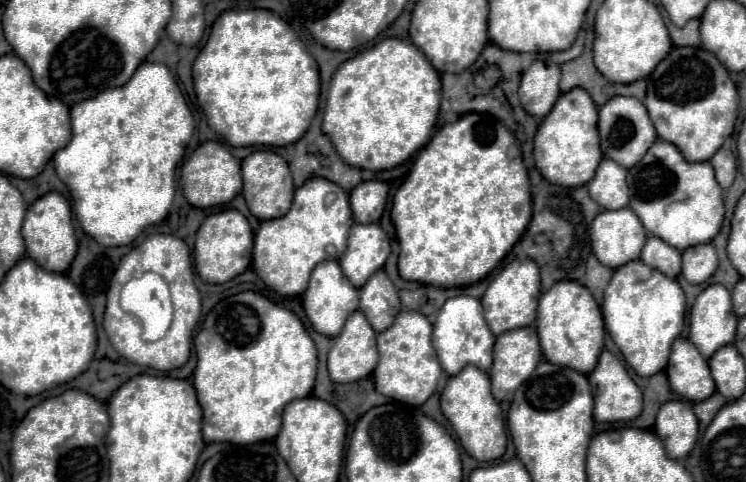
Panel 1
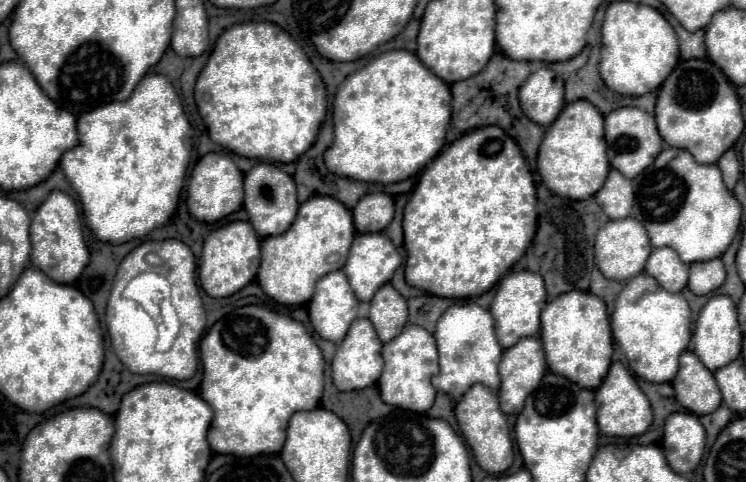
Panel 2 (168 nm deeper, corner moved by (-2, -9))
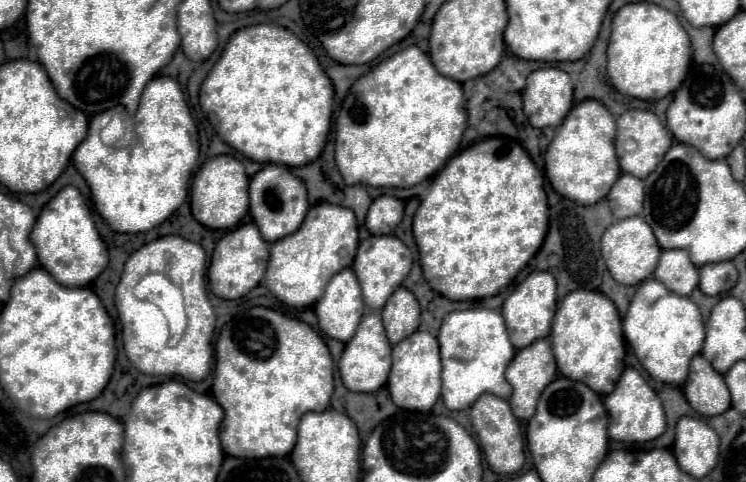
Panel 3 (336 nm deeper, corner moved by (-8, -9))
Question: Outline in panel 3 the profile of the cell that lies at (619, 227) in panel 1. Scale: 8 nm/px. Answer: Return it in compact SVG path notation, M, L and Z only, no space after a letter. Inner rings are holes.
M632 216L632 218L620 220L620 222L612 224L602 236L602 256L606 260L606 266L612 274L612 278L626 286L634 286L634 284L640 284L642 280L650 278L658 264L660 252L662 252L662 248L658 246L652 228L646 224L646 220L642 220L642 216Z

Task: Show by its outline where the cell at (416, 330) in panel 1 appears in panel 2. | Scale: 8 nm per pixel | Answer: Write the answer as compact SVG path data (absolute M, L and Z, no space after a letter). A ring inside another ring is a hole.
M408 324L396 340L390 340L382 346L384 372L378 380L380 396L386 404L404 408L410 412L426 412L436 396L436 388L432 386L432 376L438 372L438 352L436 342L430 332L420 326Z

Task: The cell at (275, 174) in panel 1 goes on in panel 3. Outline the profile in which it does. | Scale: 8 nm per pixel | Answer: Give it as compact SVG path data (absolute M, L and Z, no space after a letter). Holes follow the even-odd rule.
M266 164L260 172L256 172L252 176L252 180L250 180L250 214L266 242L274 242L274 240L280 240L282 236L288 236L290 232L296 232L300 228L306 212L308 212L306 186L300 178L290 174L286 166Z

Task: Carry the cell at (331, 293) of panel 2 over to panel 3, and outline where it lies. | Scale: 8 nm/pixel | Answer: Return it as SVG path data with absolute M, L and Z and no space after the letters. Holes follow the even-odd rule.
M352 268L338 272L316 304L318 326L334 340L348 342L364 314L360 284Z

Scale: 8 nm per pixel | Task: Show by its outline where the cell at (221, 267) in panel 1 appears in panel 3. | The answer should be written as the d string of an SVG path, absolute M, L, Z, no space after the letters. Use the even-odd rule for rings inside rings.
M242 224L242 226L234 228L232 232L228 232L226 236L222 236L216 242L216 248L212 252L210 266L208 266L210 290L218 298L224 298L224 300L236 300L236 298L246 296L262 280L262 276L266 272L268 256L270 256L268 244L262 240L256 224Z

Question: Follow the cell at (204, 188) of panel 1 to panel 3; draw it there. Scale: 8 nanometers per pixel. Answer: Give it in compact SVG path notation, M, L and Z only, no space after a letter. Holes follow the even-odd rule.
M214 156L200 168L196 178L192 180L190 196L192 214L206 228L220 230L236 226L248 210L248 174L244 172L242 162L238 162L234 156Z

